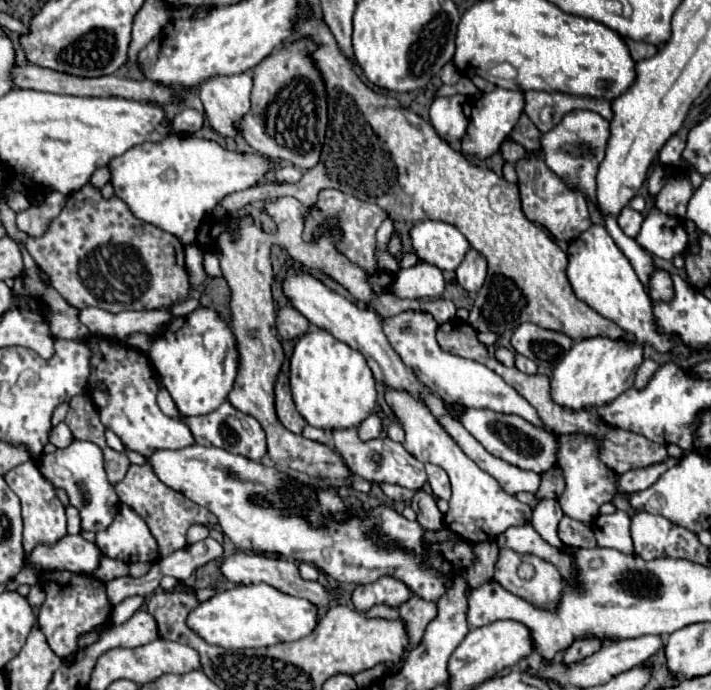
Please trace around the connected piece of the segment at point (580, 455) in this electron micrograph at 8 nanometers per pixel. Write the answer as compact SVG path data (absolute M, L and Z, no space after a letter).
M559 435L559 451L557 451L557 465L565 473L565 491L559 497L561 509L567 517L577 521L593 521L599 515L599 507L607 501L611 501L617 495L617 475L613 469L603 465L597 457L597 443L583 435Z

